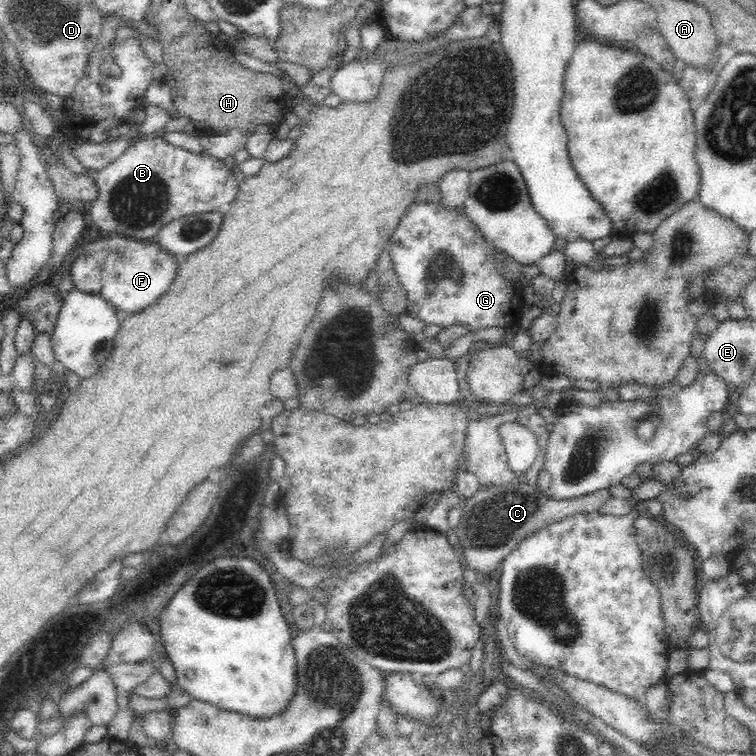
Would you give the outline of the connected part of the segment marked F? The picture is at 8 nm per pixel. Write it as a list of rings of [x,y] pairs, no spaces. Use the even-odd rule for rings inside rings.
[[[123,235],[80,245],[74,257],[70,267],[73,286],[102,295],[114,309],[128,315],[140,313],[167,292],[181,260],[154,240],[137,240]]]

